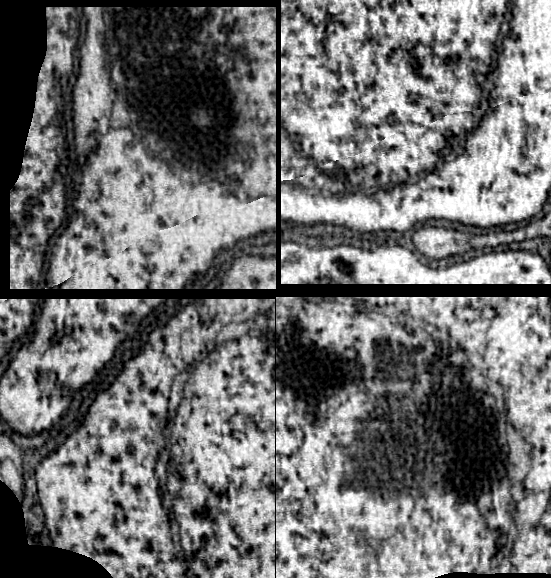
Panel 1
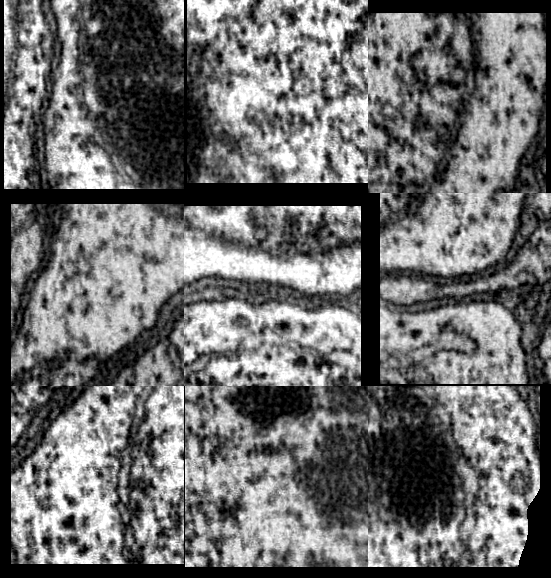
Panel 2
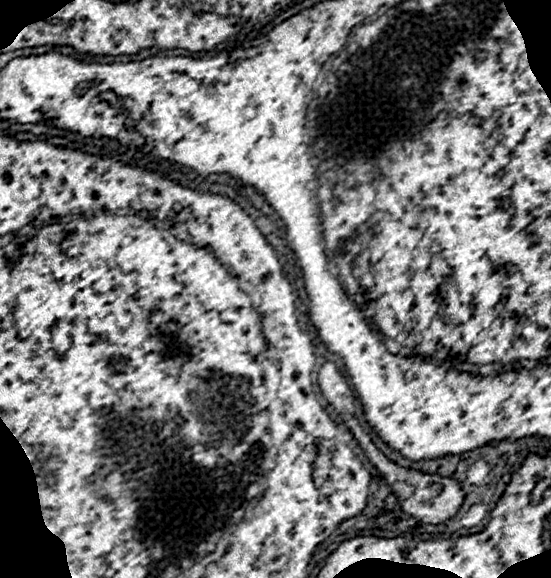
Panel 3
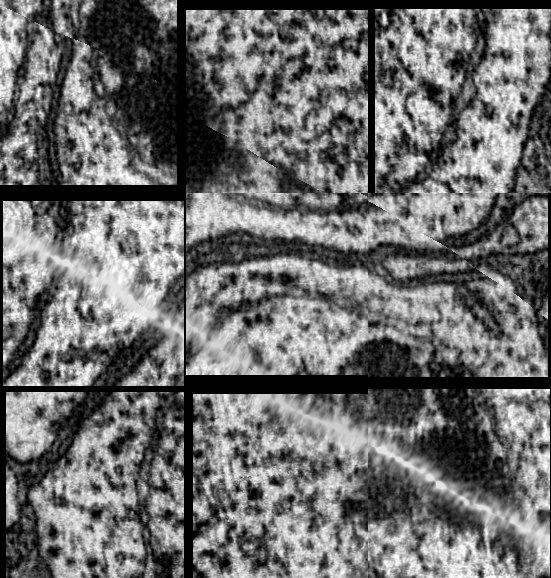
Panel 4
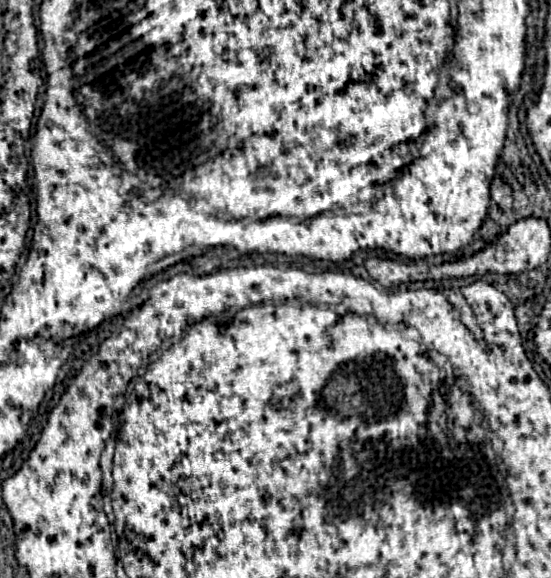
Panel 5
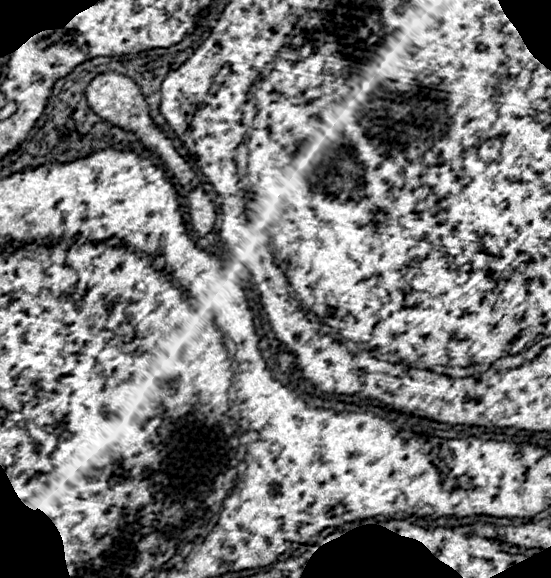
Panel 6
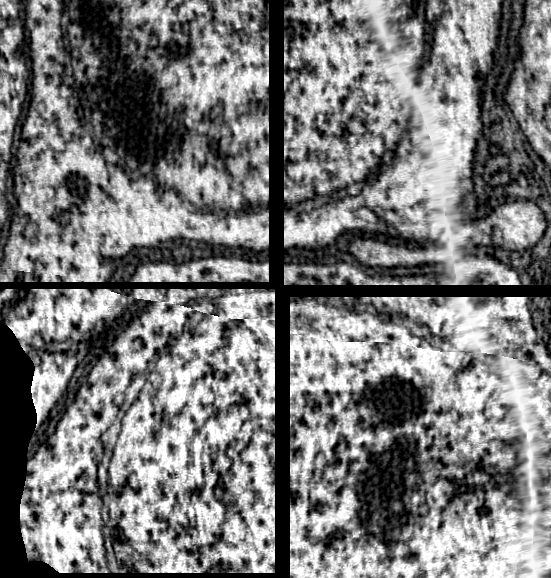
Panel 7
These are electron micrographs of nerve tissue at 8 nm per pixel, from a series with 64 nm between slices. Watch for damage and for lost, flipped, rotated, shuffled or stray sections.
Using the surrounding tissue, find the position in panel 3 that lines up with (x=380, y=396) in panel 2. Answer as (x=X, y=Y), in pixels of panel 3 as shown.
(x=231, y=443)

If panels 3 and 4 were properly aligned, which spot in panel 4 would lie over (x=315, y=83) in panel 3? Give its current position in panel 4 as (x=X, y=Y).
(x=125, y=150)

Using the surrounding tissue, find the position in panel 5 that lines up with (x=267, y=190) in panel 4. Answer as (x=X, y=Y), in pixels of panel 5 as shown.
(x=241, y=183)

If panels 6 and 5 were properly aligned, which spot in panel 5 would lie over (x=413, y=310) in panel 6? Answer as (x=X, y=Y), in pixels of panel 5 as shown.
(x=186, y=393)

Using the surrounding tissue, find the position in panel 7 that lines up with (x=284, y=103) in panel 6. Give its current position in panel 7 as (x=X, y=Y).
(x=470, y=397)

